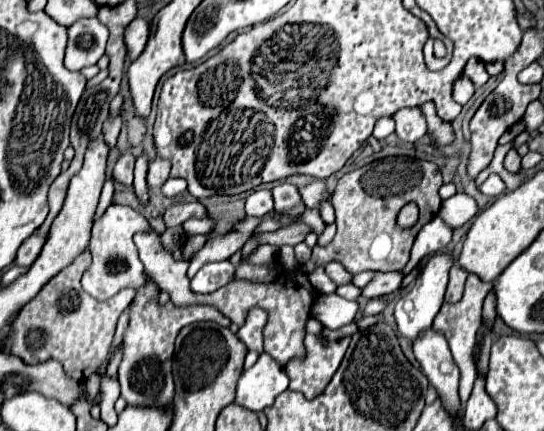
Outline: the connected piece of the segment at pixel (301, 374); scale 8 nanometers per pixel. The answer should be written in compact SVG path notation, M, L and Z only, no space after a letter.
M352 322L352 324L344 326L344 328L338 328L338 330L324 330L324 334L332 336L332 340L338 340L338 342L326 342L326 344L320 342L316 336L308 334L306 340L304 340L306 350L308 350L306 358L302 358L302 360L294 358L286 366L286 372L288 372L288 378L290 378L290 386L288 388L302 392L310 400L320 396L324 392L324 388L330 384L332 376L336 374L336 370L338 370L338 366L340 366L340 362L344 358L344 352L346 352L346 348L350 344L350 338L344 338L344 336L352 336L354 332L358 332L358 324L356 322Z

